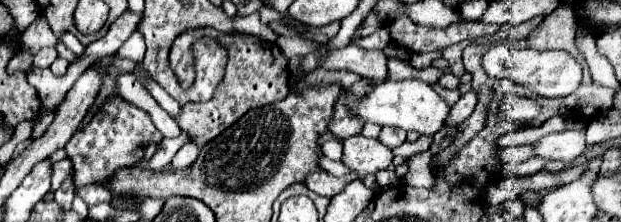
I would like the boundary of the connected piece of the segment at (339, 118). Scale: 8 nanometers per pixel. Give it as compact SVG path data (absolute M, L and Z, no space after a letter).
M339 98L335 114L333 114L331 134L335 138L349 138L349 136L359 134L361 128L363 128L361 120L357 120L357 116L349 116L349 112L345 112L345 104L341 104L341 98Z

